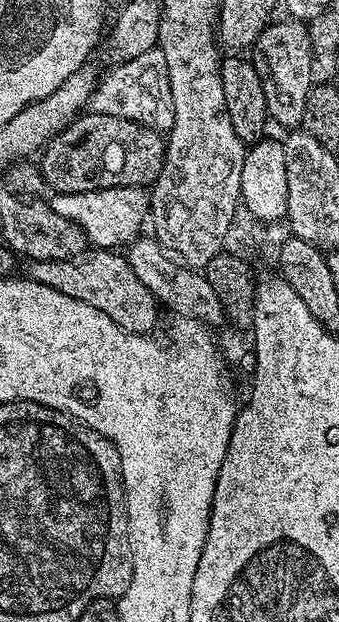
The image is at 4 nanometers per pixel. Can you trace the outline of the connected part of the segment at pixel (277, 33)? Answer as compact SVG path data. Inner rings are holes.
M297 19L271 20L252 46L252 60L260 83L264 83L266 111L271 122L283 125L283 130L294 131L304 119L304 107L308 107L308 91L315 84L314 59L307 22Z

